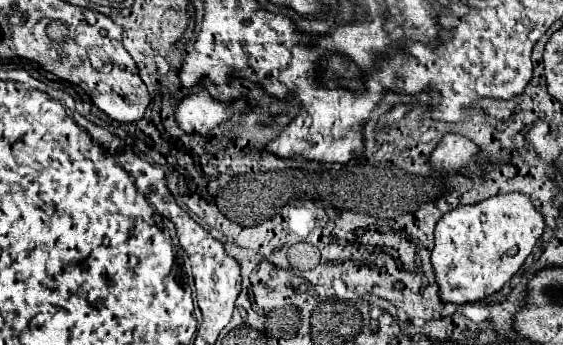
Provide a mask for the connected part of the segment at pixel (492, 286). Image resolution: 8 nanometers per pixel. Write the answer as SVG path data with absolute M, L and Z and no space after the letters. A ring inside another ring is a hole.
M520 192L500 194L472 206L458 206L444 214L436 224L432 250L432 268L442 290L440 300L462 306L486 300L502 290L528 258L542 230L544 220L540 212Z

